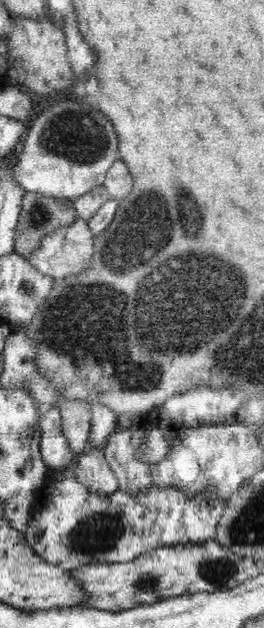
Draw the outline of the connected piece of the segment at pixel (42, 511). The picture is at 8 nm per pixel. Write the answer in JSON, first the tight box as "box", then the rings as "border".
{"box":[25,461,228,571],"border":[[[78,461],[62,468],[60,481],[44,481],[25,530],[26,542],[49,564],[67,571],[98,562],[126,562],[157,547],[216,537],[228,498],[206,494],[188,496],[182,488],[164,484],[152,484],[145,492],[137,494],[120,490],[120,487],[115,492],[91,492],[69,475],[77,464]]]}

